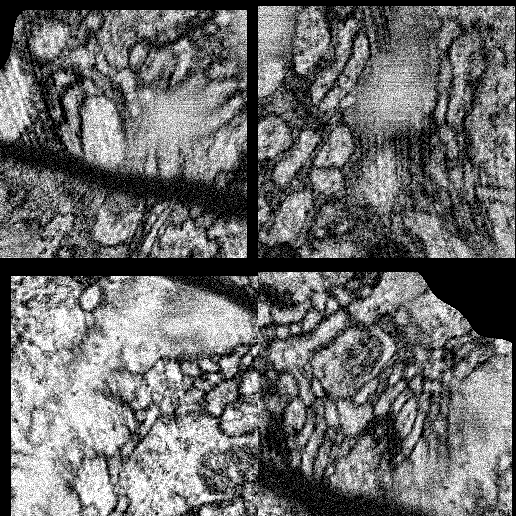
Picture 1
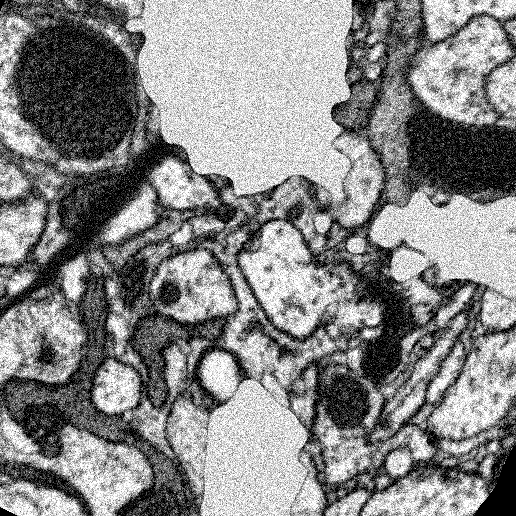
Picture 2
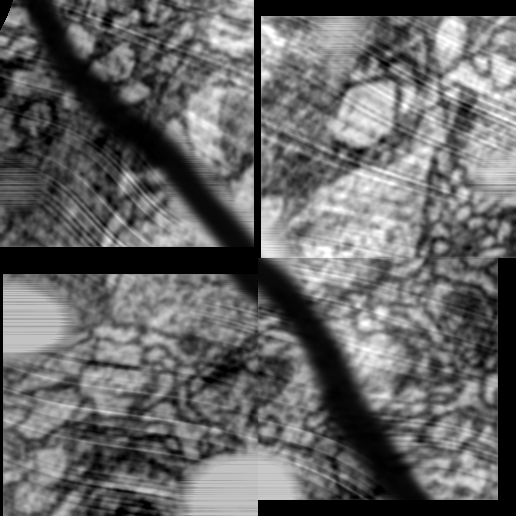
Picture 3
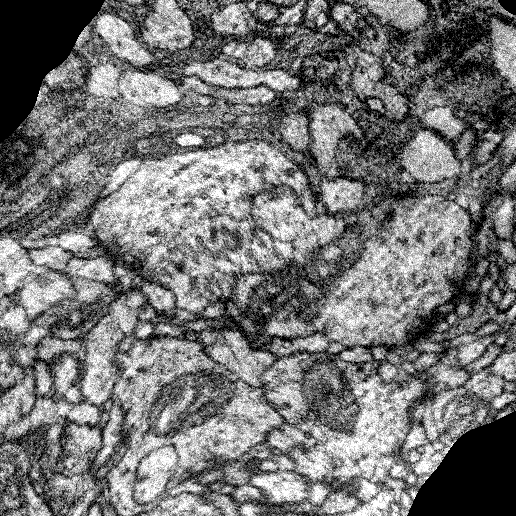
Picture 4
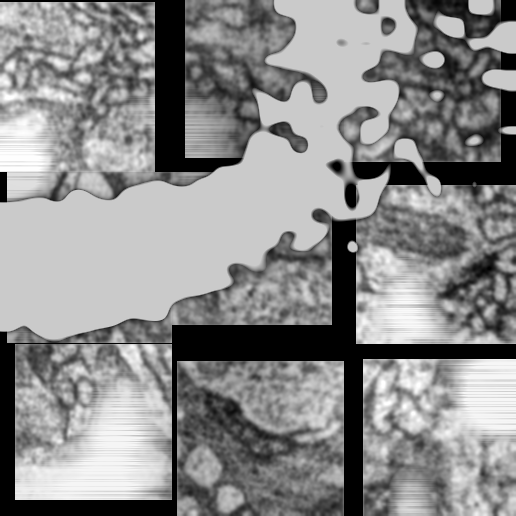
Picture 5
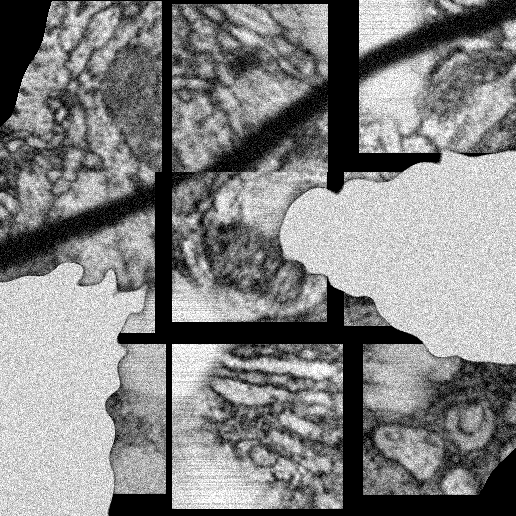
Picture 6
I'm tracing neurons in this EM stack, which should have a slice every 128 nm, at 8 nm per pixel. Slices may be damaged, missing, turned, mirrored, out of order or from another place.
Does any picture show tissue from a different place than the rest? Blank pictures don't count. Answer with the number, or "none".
2

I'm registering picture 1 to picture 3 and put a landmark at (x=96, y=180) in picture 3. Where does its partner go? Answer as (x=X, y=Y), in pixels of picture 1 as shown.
(x=419, y=176)

